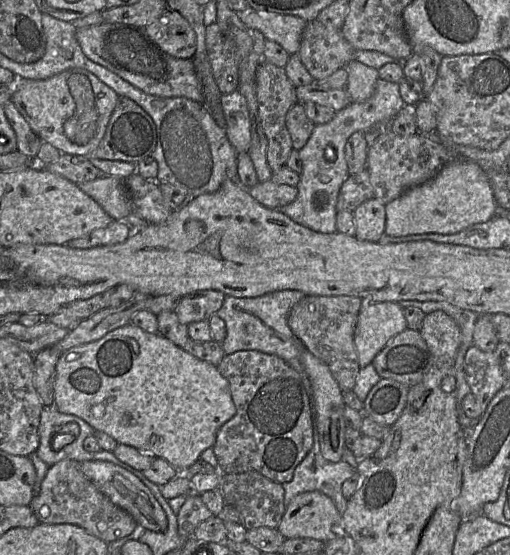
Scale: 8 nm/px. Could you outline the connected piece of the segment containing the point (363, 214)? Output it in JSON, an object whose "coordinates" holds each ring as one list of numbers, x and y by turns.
{"coordinates":[[374,197,362,203,352,213,356,225,355,237,357,239,378,242,385,234,385,205,377,198]]}

